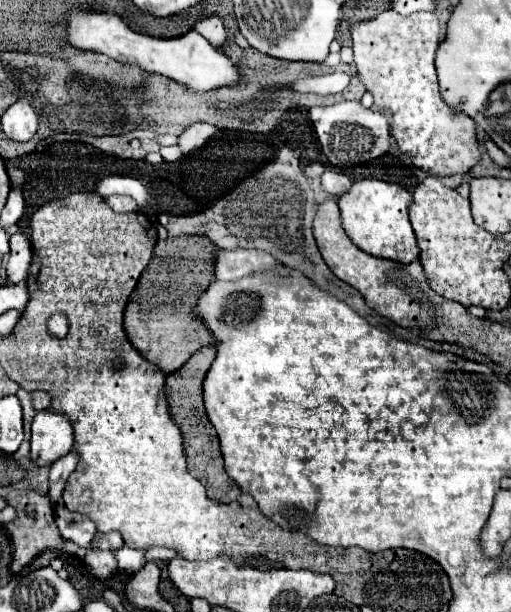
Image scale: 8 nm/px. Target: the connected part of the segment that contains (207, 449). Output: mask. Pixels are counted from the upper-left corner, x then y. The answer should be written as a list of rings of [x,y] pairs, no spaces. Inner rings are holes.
[[[207,346],[199,352],[195,352],[189,362],[185,366],[181,366],[177,372],[169,374],[165,378],[165,396],[167,396],[167,404],[169,404],[169,414],[173,418],[173,422],[179,426],[181,434],[183,434],[183,450],[187,456],[187,468],[189,474],[193,478],[197,478],[205,490],[207,496],[215,502],[223,502],[229,504],[233,500],[239,498],[241,490],[239,486],[227,476],[225,468],[223,468],[223,456],[219,450],[219,438],[217,432],[213,428],[213,424],[207,418],[205,406],[203,406],[203,378],[211,366],[211,362],[215,360],[215,346]]]

